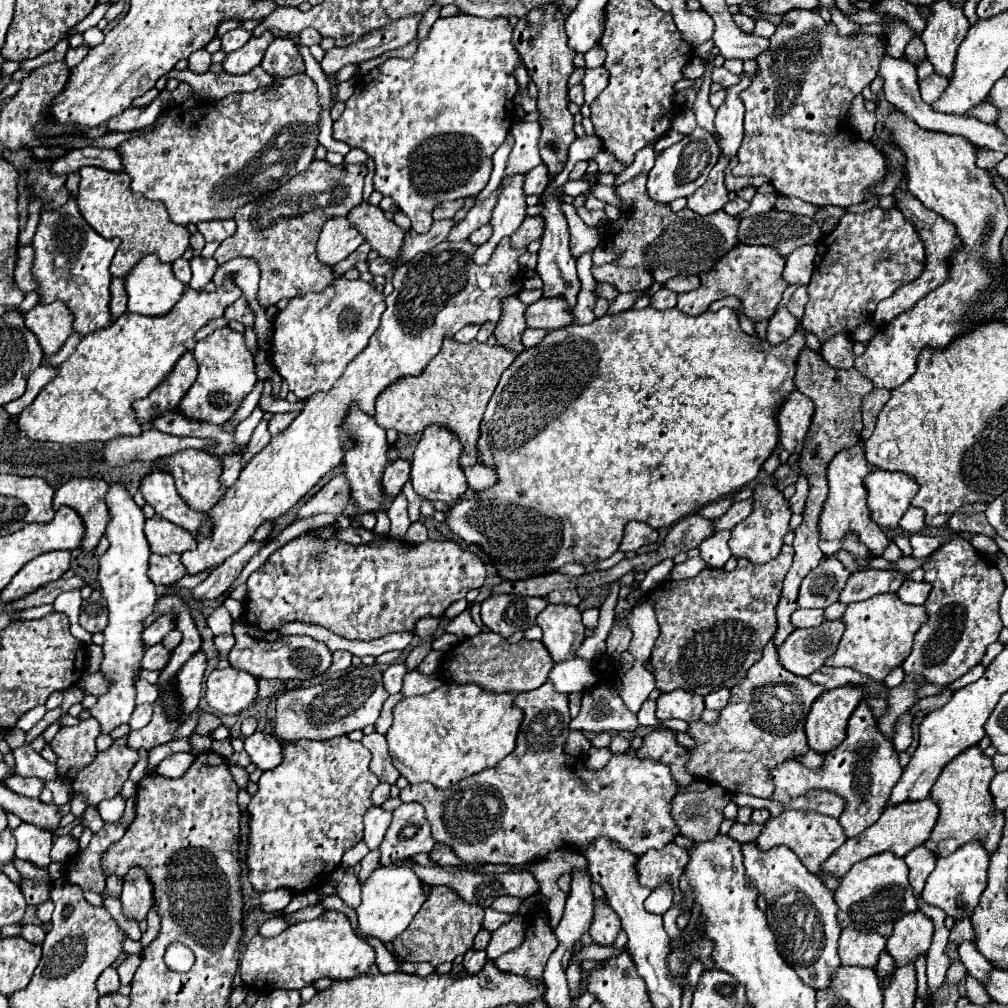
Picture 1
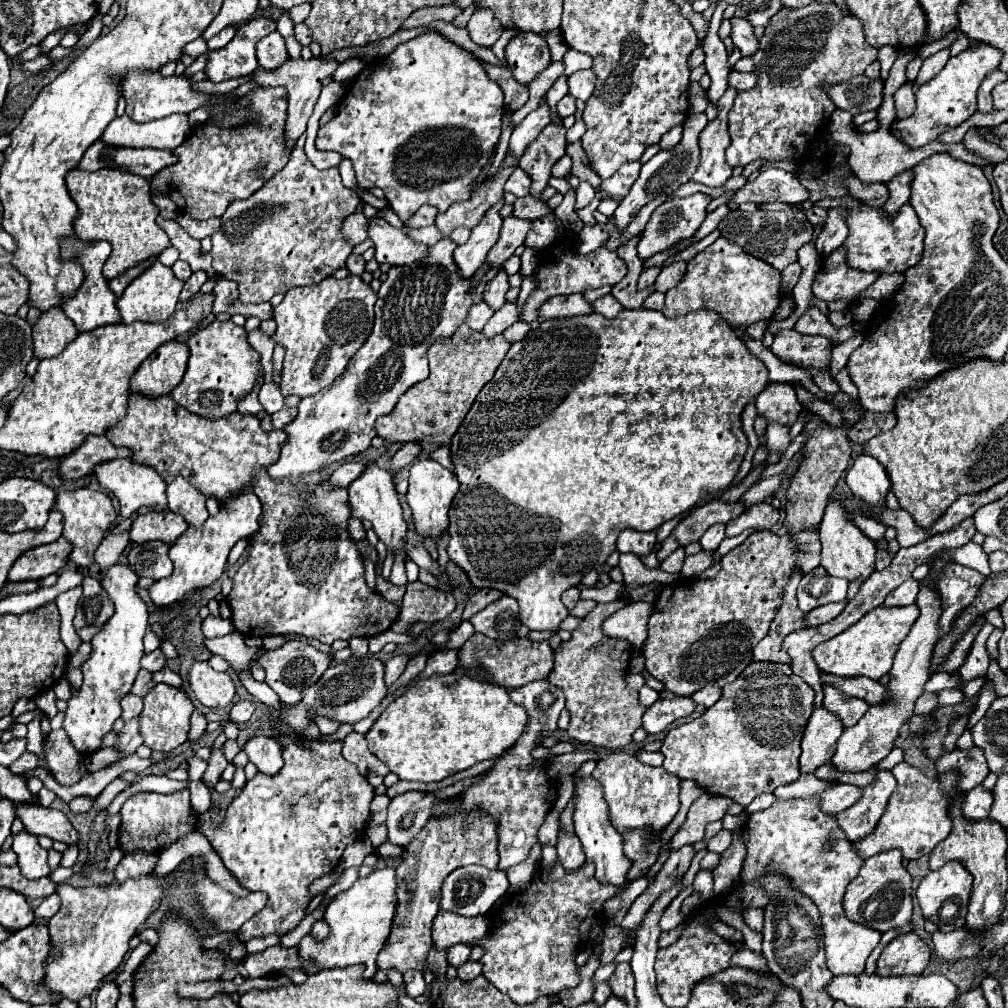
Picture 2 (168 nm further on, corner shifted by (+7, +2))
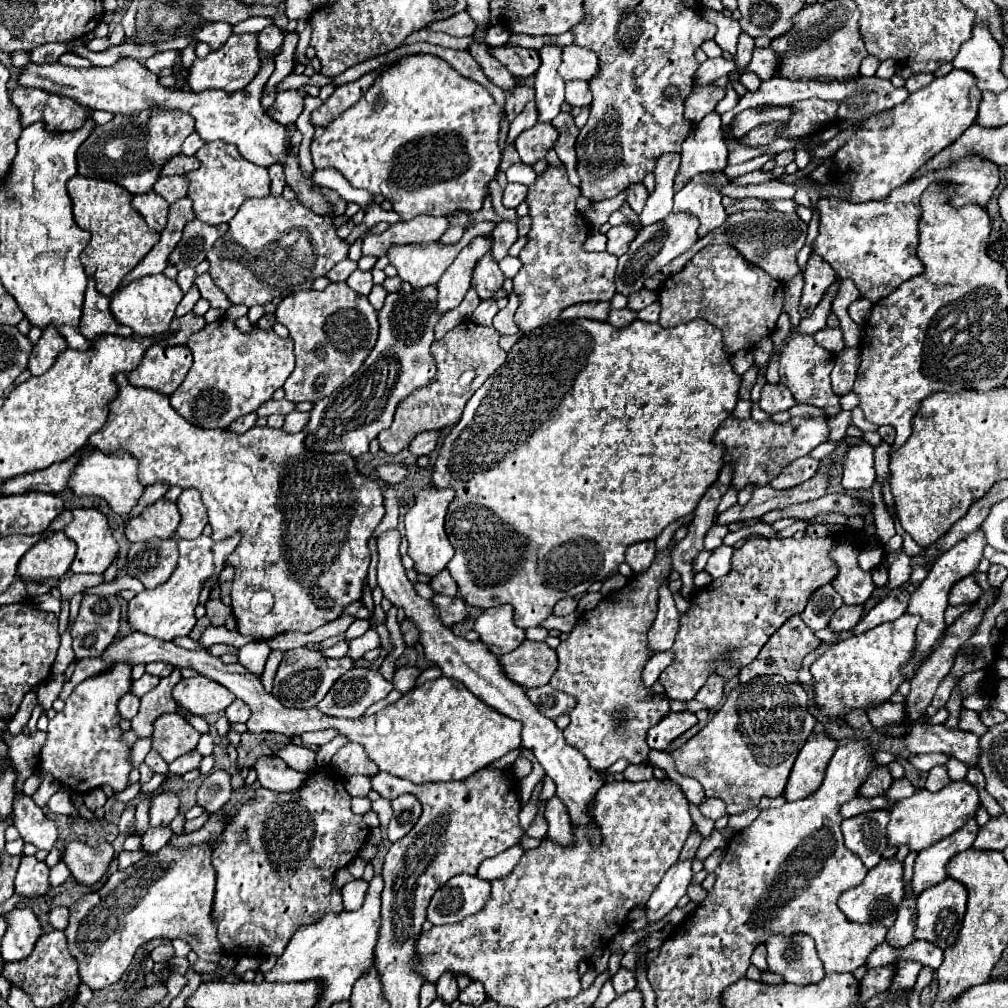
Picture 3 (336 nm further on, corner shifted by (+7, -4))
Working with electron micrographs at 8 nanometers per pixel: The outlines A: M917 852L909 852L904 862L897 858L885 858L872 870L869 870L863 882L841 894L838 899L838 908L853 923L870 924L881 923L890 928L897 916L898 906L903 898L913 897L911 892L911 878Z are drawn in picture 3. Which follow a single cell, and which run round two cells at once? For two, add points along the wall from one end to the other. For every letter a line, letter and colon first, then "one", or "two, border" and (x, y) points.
A: two, border (903, 862), (902, 878), (904, 880), (904, 892), (902, 895), (904, 897)

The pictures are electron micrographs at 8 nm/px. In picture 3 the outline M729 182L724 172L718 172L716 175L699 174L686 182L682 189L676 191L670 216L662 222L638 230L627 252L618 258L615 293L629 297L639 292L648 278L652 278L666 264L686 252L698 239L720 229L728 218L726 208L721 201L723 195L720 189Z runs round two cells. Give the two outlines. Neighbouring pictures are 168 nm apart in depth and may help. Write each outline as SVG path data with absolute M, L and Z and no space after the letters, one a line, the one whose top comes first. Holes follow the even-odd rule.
M724 172L716 175L699 174L676 191L672 213L684 213L698 218L698 239L724 225L728 215L722 204L720 189L730 180Z
M670 213L662 222L644 226L637 231L637 235L627 249L627 252L618 258L615 274L615 293L629 297L644 287L648 278L660 272L666 264L677 258L698 241L698 218L686 216L684 213Z

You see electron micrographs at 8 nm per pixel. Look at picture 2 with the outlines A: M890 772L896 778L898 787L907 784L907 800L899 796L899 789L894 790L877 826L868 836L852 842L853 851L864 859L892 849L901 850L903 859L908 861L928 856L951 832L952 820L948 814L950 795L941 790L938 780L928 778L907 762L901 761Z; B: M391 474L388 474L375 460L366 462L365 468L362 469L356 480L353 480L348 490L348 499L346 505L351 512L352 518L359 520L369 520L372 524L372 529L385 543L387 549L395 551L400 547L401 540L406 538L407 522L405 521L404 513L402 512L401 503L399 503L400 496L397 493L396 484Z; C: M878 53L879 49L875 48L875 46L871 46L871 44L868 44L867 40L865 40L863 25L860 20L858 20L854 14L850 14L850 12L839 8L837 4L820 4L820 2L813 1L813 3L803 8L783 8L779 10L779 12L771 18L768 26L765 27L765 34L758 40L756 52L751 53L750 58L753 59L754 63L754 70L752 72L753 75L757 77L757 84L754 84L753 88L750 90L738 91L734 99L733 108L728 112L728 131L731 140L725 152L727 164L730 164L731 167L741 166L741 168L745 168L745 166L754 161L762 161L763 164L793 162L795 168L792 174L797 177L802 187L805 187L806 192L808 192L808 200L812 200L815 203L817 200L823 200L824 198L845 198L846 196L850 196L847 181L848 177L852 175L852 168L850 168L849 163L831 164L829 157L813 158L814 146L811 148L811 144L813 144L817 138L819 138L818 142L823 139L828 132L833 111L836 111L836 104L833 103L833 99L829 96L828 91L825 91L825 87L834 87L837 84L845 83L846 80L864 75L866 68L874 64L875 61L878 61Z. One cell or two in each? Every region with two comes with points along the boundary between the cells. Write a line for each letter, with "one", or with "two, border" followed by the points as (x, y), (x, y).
A: one
B: one
C: one

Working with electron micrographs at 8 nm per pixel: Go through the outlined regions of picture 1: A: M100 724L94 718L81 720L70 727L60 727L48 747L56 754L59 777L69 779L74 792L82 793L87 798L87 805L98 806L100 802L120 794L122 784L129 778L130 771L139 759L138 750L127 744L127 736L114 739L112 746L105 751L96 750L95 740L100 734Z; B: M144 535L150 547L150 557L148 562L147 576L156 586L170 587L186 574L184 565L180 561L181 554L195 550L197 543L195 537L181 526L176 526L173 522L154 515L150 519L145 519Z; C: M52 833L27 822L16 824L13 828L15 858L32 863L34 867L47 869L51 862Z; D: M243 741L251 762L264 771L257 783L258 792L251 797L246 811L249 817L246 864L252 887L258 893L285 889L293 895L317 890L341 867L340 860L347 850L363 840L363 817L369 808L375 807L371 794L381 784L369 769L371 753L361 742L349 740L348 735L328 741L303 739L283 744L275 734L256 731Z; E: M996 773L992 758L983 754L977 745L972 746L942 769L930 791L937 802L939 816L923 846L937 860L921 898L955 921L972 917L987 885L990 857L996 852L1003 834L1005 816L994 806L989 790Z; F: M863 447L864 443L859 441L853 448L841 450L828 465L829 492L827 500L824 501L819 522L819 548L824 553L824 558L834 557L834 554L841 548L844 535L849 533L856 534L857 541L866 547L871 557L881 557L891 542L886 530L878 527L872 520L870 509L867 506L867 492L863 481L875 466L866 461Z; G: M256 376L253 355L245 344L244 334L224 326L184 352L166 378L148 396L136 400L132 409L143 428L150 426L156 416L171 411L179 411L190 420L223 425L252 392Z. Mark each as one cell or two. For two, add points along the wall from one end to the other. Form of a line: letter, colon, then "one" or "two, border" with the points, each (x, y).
A: two, border (98, 752), (92, 761), (72, 781)
B: two, border (151, 553), (177, 553), (180, 555)
C: one
D: two, border (283, 744), (281, 748), (282, 760), (275, 767), (264, 771)
E: two, border (990, 855), (976, 840), (973, 840), (967, 841), (952, 853), (937, 859)
F: one
G: two, border (192, 348), (193, 357), (197, 364), (197, 375), (191, 386), (179, 400), (177, 410)

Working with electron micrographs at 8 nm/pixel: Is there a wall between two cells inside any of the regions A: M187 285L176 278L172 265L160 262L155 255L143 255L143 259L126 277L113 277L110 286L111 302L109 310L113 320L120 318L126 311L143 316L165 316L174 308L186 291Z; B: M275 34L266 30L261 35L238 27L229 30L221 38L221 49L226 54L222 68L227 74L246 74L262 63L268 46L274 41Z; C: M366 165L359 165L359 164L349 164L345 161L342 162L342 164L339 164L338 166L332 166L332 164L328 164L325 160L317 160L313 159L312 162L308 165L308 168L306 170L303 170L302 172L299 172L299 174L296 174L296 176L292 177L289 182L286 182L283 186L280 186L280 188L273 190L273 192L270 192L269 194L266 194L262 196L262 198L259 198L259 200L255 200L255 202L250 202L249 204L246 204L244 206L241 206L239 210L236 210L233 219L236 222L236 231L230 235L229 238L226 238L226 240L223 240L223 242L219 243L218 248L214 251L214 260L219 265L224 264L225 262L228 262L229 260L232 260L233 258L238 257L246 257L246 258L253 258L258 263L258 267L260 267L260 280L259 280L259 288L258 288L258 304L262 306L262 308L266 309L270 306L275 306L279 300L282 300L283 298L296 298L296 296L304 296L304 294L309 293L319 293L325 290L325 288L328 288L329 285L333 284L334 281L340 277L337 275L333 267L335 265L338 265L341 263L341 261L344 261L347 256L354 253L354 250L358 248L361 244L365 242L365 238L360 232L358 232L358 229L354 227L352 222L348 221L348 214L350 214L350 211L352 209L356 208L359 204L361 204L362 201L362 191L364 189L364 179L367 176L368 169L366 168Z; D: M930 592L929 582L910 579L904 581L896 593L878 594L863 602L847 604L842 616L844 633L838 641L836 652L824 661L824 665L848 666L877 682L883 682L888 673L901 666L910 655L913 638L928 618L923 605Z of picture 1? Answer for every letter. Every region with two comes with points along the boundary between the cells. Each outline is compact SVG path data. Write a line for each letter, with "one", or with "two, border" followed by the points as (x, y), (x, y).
A: two, border (125, 277), (124, 286), (127, 295), (127, 310)
B: two, border (252, 35), (241, 47), (226, 54)
C: two, border (346, 217), (330, 217), (323, 224), (317, 239), (317, 259), (333, 266)
D: two, border (896, 593), (901, 601), (922, 605)

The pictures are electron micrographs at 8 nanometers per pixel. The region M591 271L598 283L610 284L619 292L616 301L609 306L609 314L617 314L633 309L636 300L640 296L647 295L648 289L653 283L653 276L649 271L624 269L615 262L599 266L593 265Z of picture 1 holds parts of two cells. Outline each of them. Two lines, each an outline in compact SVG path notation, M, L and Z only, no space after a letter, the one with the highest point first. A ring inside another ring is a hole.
M609 262L599 266L593 265L592 275L598 283L614 286L619 293L648 291L653 283L653 276L643 269L624 269L618 263Z
M634 291L630 293L619 293L616 301L609 306L609 314L617 314L622 311L633 309L634 303L640 296L647 295L648 291Z

